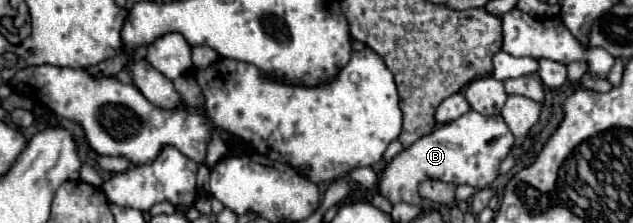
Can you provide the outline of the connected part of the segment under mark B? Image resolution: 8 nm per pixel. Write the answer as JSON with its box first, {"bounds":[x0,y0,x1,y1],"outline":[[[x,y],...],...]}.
{"bounds":[379,111,515,205],"outline":[[[469,111],[451,123],[439,125],[433,133],[401,151],[379,179],[379,195],[391,203],[405,201],[411,205],[421,205],[417,187],[423,179],[441,179],[455,185],[465,183],[475,189],[483,189],[495,181],[499,175],[499,165],[509,155],[513,145],[515,137],[501,115],[481,115],[477,111]]]}

